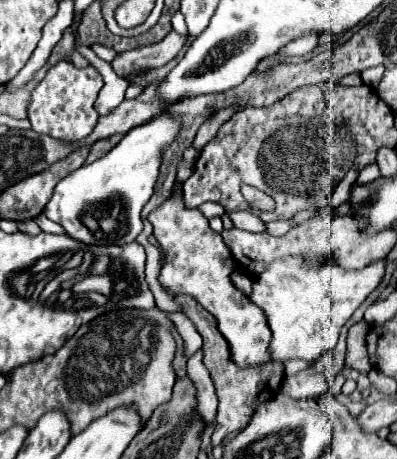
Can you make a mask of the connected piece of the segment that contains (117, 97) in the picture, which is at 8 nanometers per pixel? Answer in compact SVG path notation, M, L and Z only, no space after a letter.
M77 45L76 50L88 59L102 73L102 77L104 77L104 87L102 87L102 91L100 91L94 107L100 115L108 115L116 105L120 105L124 101L128 83L114 73L114 69L112 69L110 63L98 59L98 56L91 48Z

